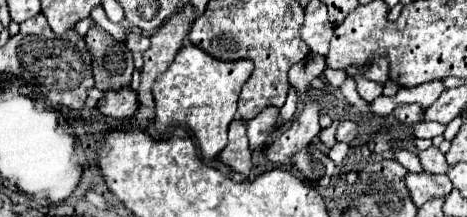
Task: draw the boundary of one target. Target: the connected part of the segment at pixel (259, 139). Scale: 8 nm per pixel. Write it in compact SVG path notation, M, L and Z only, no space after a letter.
M268 106L268 108L262 110L254 120L248 122L246 134L248 134L250 150L262 148L262 146L268 142L268 138L270 138L272 132L274 132L274 124L276 124L276 120L278 120L278 114L280 114L280 108Z

